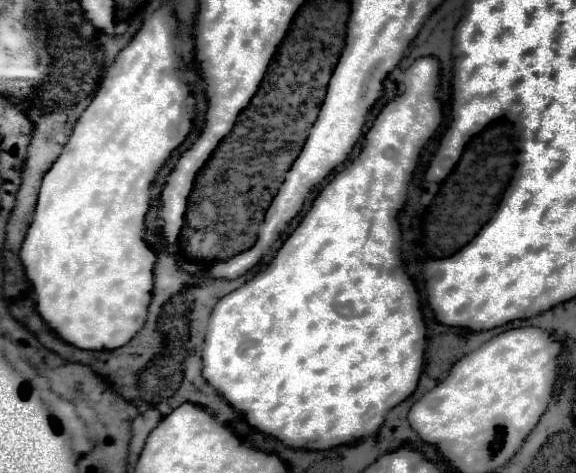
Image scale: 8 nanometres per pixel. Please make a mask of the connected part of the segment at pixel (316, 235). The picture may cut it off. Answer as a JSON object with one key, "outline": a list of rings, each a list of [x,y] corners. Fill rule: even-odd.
{"outline":[[[420,57],[416,59],[406,71],[404,79],[398,81],[398,95],[396,99],[388,101],[380,113],[376,115],[370,131],[366,133],[364,145],[360,155],[352,161],[352,165],[346,167],[346,171],[338,173],[314,199],[312,207],[300,221],[300,225],[292,231],[292,235],[286,237],[274,259],[268,263],[266,269],[256,273],[250,281],[246,281],[242,287],[236,291],[224,295],[208,321],[208,331],[206,331],[206,345],[202,351],[202,363],[204,363],[204,377],[206,381],[218,389],[224,399],[238,409],[246,421],[260,429],[266,435],[274,435],[276,439],[284,441],[290,447],[296,449],[328,449],[334,445],[344,445],[344,443],[356,443],[368,435],[374,435],[378,427],[384,423],[386,411],[396,407],[402,399],[406,399],[418,385],[420,373],[422,373],[422,363],[424,363],[424,343],[426,343],[426,325],[422,319],[420,311],[420,297],[416,291],[414,281],[410,275],[404,271],[398,259],[400,251],[400,241],[402,241],[402,229],[398,223],[398,215],[404,209],[406,195],[408,195],[408,185],[414,177],[414,171],[418,167],[418,155],[422,149],[428,145],[428,141],[434,137],[438,131],[444,115],[442,115],[442,105],[438,101],[438,91],[440,91],[440,61],[436,57]]]}

